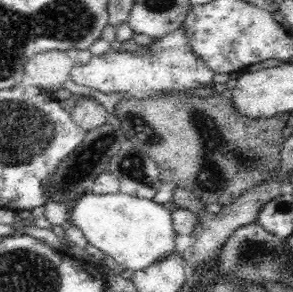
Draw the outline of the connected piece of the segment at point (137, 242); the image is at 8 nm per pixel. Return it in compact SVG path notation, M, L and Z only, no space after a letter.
M89 192L75 201L70 217L72 225L82 229L89 243L110 255L125 270L142 271L176 253L177 235L171 206L122 193L96 195Z

